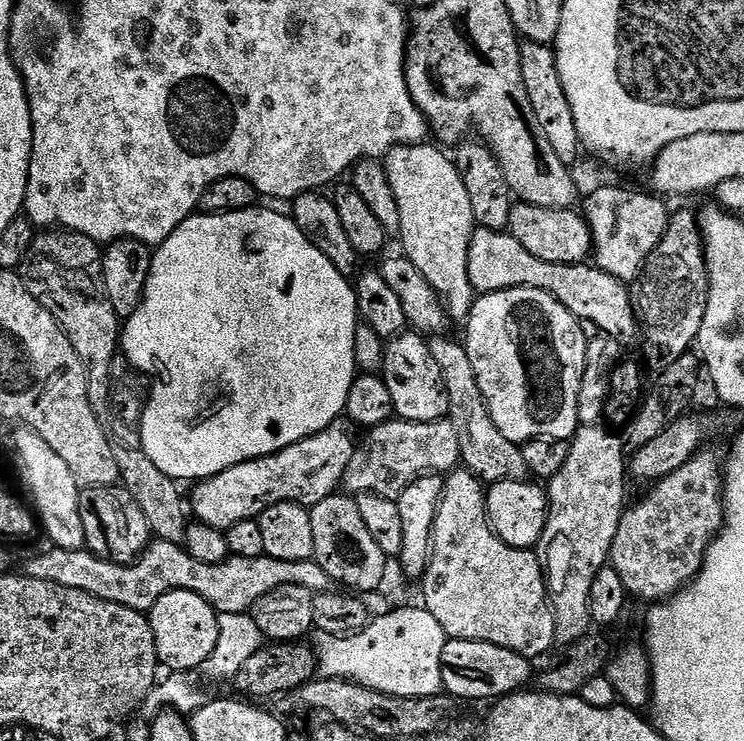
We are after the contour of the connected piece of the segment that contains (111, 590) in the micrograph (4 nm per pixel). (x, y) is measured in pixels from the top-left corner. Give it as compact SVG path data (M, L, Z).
M153 539L146 551L132 564L115 564L109 560L99 560L87 550L62 550L55 546L49 552L36 556L26 568L27 575L42 582L54 582L54 586L66 586L70 590L82 590L94 598L126 606L130 610L148 614L162 598L171 592L186 590L206 598L217 614L251 613L252 608L266 594L282 586L302 586L313 594L331 592L332 580L318 566L315 559L302 562L282 562L278 558L262 555L258 558L238 558L229 555L222 562L198 562L190 558L188 551L179 544Z

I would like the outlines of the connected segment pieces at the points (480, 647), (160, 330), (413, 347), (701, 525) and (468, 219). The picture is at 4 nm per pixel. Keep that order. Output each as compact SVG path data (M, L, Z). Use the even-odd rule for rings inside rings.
M449 639L442 650L442 678L444 692L463 700L488 700L495 702L501 696L511 696L525 687L524 684L533 679L533 661L529 657L518 654L514 650L506 650L502 646L494 646L490 642L474 642L473 640Z
M257 206L241 212L223 212L217 216L211 214L193 214L182 221L153 251L150 274L144 291L144 301L134 310L130 319L122 324L122 352L129 365L137 373L145 372L156 381L152 384L152 393L147 393L144 417L140 423L140 448L144 455L162 470L170 479L177 482L208 480L230 466L238 466L247 460L262 458L302 442L344 416L346 398L350 398L350 386L356 381L358 369L354 358L354 330L358 323L356 311L356 289L347 275L337 270L324 254L302 234L302 230L293 222L291 215L271 212L268 208Z
M408 330L385 345L382 375L399 419L430 422L445 419L450 414L449 392L445 389L442 370L421 333Z
M701 450L686 462L674 474L659 481L656 488L641 504L636 504L625 511L618 526L618 534L614 534L610 566L622 574L622 582L626 586L629 597L647 602L667 600L675 596L681 588L692 583L700 575L704 565L704 556L708 547L715 540L724 526L724 469L722 460L709 450Z
M432 142L391 148L382 163L402 214L398 239L403 255L434 286L449 317L464 322L478 295L470 286L470 242L478 225L455 159L439 150L444 151Z

